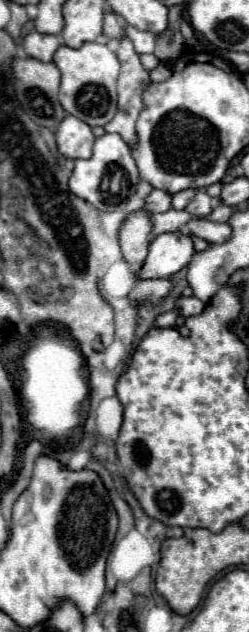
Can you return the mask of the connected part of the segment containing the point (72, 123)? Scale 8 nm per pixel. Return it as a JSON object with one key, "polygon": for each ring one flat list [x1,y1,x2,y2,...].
{"polygon":[[70,114,64,118,64,122,60,122,56,130,58,152,66,158,90,158,94,140,96,138,92,134,92,128,86,122,72,118]]}

